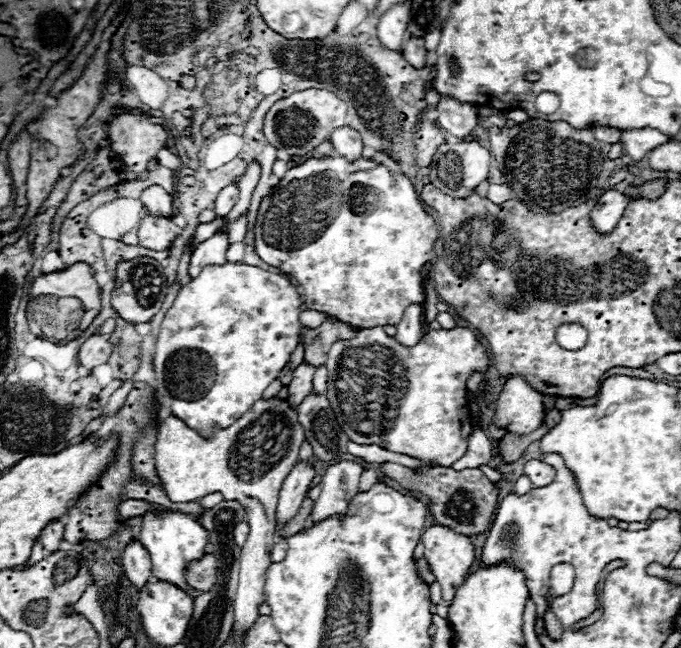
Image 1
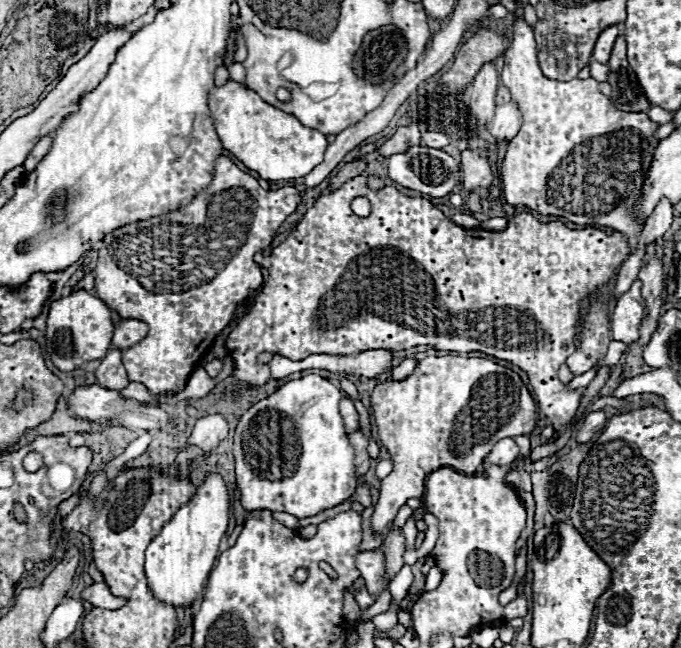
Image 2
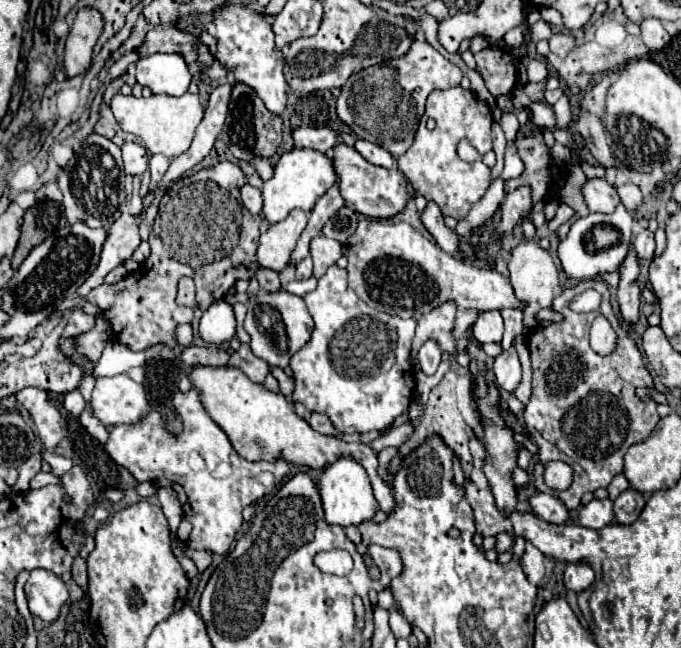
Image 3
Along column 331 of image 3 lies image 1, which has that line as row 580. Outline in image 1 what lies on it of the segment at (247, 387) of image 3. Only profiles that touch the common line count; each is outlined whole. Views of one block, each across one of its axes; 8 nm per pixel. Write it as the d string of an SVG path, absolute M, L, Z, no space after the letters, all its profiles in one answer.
M430 526L424 530L420 542L424 544L424 558L442 586L442 598L452 600L464 582L464 576L474 564L474 544L466 536L458 536L444 526Z

